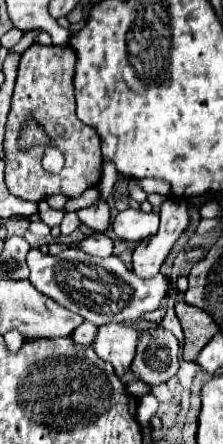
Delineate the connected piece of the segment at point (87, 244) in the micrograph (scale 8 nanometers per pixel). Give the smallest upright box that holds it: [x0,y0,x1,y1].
[77,233,113,257]

